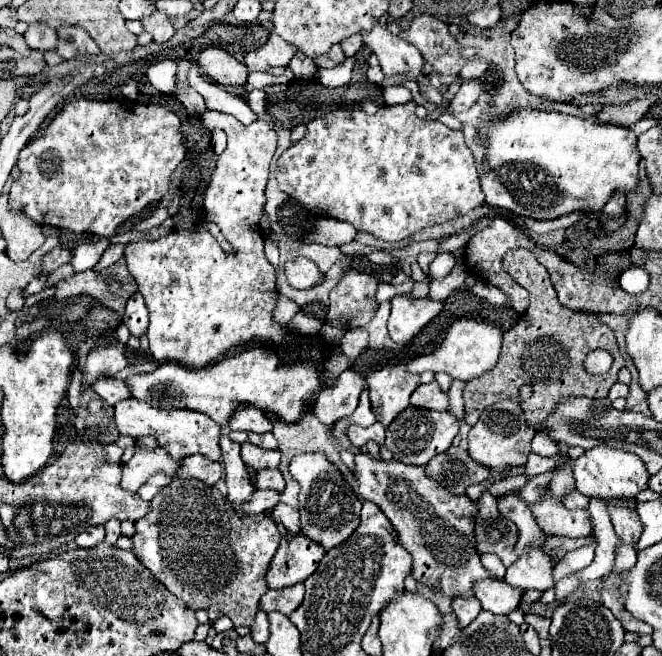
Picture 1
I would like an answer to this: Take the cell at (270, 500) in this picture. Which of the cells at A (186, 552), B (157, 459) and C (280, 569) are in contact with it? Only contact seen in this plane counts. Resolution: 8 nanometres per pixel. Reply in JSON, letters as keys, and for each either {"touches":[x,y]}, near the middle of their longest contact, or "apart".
{"A":{"touches":[255,514]},"B":"apart","C":"apart"}

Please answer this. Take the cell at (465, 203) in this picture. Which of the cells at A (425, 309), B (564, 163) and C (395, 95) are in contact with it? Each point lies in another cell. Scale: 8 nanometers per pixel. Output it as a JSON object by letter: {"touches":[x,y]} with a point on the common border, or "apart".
{"A":"apart","B":{"touches":[478,174]},"C":{"touches":[398,103]}}

